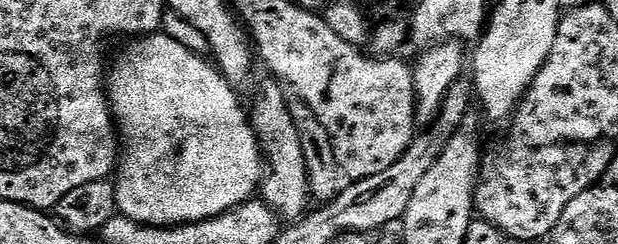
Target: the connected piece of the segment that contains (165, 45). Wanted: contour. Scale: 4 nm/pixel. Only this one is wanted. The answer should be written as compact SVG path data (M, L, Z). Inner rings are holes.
M155 32L143 37L135 46L130 46L114 62L114 67L108 70L108 101L110 113L114 119L116 133L120 139L120 161L116 167L116 181L114 195L118 201L118 210L133 222L153 226L155 228L173 228L179 224L193 224L204 222L231 210L234 206L241 206L251 197L250 194L259 189L264 177L264 159L260 153L257 138L254 137L254 127L250 125L247 111L242 111L238 103L236 90L226 82L226 79L205 57L188 52L182 44L176 44L167 34Z

